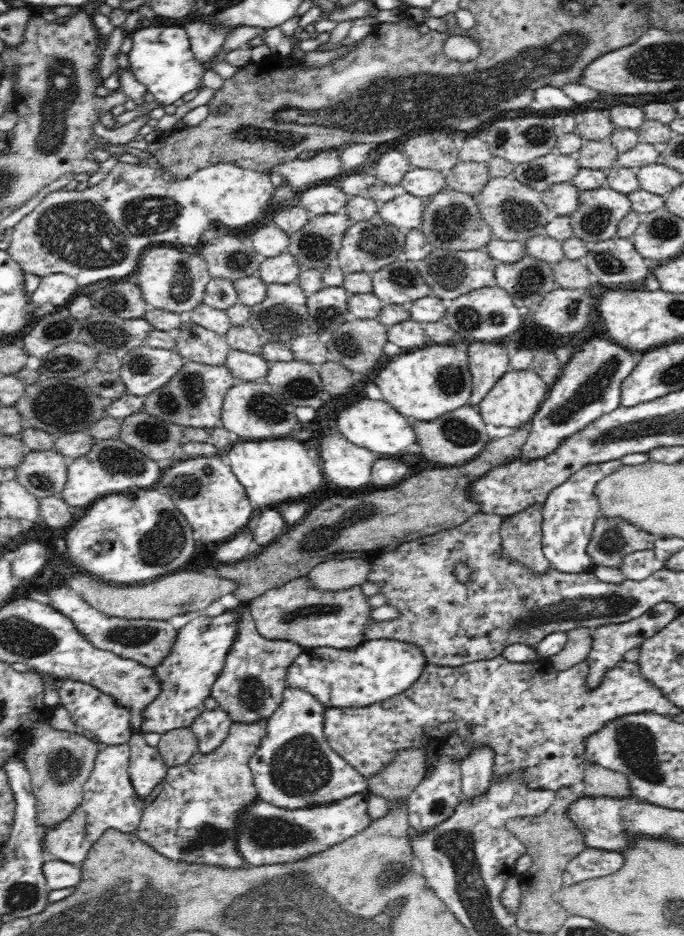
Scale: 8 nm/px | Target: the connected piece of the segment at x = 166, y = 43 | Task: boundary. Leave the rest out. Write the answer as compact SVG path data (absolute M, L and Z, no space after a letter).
M138 27L130 36L133 46L127 56L131 73L154 94L156 101L169 105L199 87L206 67L192 53L192 46L184 27Z

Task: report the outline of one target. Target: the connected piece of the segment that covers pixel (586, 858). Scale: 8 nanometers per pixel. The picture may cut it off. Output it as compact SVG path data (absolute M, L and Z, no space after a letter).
M586 847L575 856L562 874L566 885L573 885L583 880L601 877L622 868L624 857L616 851Z

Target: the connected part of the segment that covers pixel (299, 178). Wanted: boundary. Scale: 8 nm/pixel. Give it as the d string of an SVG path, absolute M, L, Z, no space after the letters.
M341 148L325 149L317 152L309 159L296 159L284 164L276 164L270 168L270 173L279 170L294 190L306 188L309 184L324 180L334 174L340 174L342 159L340 159Z

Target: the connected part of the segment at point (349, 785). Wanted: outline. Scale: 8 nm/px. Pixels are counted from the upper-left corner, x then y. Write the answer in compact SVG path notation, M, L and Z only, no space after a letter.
M286 687L282 704L267 719L264 739L249 760L260 799L281 809L294 810L366 792L366 777L328 744L323 731L326 709L307 690Z

